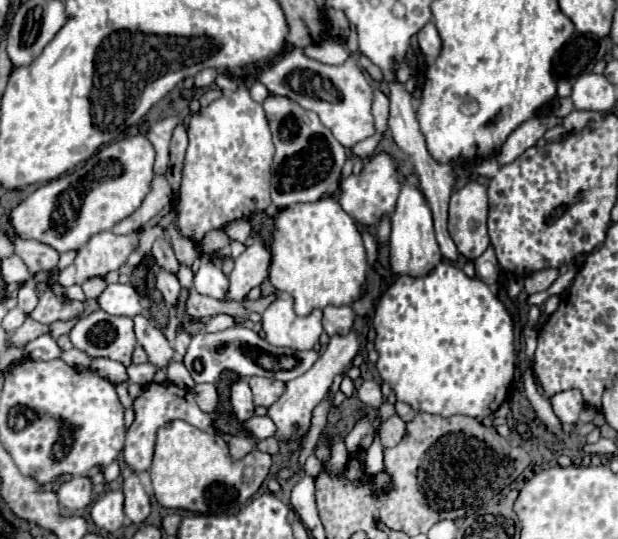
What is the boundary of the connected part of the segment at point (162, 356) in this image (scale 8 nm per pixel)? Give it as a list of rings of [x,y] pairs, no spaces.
[[[137,316],[133,320],[135,320],[137,340],[149,354],[149,362],[157,368],[167,368],[169,362],[175,358],[175,350],[171,348],[169,340],[161,332],[161,328],[157,328],[151,320],[147,320],[143,316]]]

